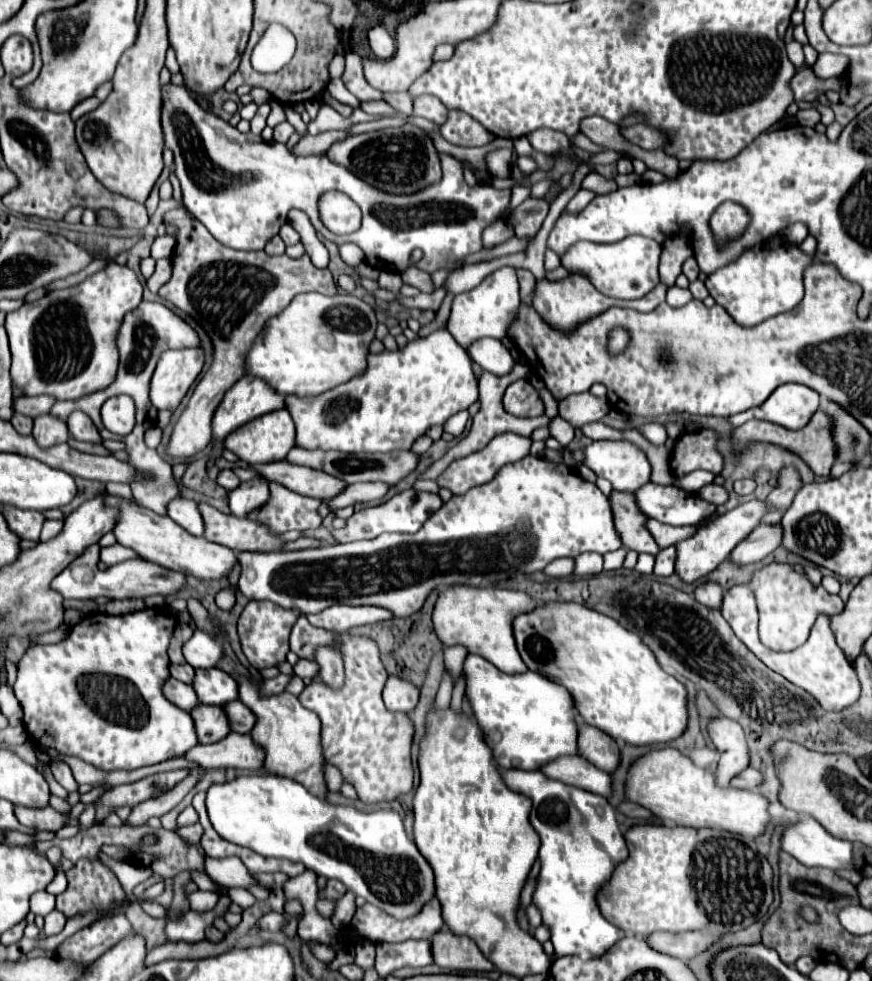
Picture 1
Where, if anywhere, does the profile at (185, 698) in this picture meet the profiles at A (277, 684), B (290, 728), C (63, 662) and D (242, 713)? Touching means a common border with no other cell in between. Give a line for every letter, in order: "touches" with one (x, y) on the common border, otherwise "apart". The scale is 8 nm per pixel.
A: apart
B: apart
C: touches (169, 700)
D: apart

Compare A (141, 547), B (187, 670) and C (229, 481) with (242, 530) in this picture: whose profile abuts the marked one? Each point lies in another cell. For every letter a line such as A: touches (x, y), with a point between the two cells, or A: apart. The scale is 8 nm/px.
A: touches (220, 544)
B: apart
C: apart

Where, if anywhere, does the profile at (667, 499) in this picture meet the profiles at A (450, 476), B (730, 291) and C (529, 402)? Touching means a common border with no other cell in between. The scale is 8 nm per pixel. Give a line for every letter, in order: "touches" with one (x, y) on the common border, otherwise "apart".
A: apart
B: apart
C: apart

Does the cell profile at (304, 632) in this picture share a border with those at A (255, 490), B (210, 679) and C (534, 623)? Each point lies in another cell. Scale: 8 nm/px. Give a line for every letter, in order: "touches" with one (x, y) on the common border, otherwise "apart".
A: apart
B: apart
C: apart

